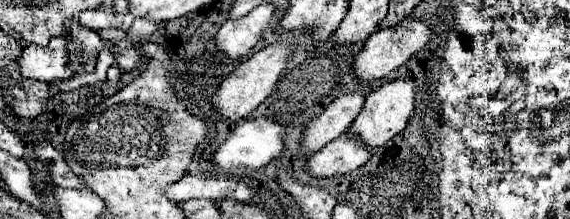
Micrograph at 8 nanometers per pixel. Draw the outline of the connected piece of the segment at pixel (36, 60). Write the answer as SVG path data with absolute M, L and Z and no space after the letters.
M56 37L46 47L26 45L20 57L20 73L38 81L68 81L74 71L66 65L66 39Z

